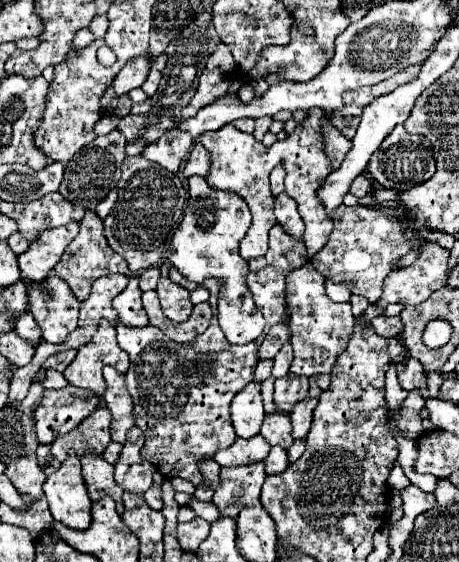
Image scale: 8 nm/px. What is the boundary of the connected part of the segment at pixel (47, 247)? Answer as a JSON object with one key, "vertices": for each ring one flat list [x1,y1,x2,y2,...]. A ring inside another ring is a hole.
{"vertices":[[72,221,60,229,48,229,42,233,42,245,30,243,24,255,18,257,18,267,24,283,40,283,48,277,52,267,60,261,66,245,78,235,78,223]]}

